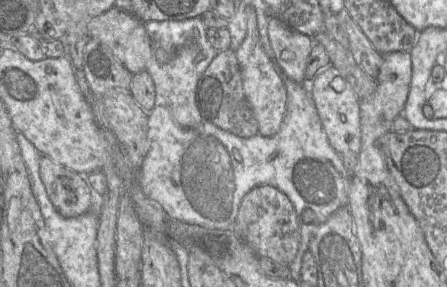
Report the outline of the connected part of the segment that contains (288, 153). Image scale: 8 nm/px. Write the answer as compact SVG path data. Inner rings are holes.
M193 17L184 20L149 21L144 23L144 25L152 45L152 56L147 62L145 70L151 75L154 81L156 99L153 109L148 112L148 150L140 169L136 174L135 184L149 199L157 202L166 212L168 217L209 229L233 229L243 197L251 189L261 185L271 185L283 192L293 204L297 214L299 215L300 223L309 223L309 225L315 229L319 224L325 222L337 209L347 207L352 171L349 171L345 167L341 155L337 153L328 142L313 102L308 83L296 83L288 78L283 72L280 72L287 91L287 105L279 131L272 136L262 136L257 134L248 138L239 137L217 127L210 121L206 120L206 118L203 118L199 113L196 104L197 83L218 52L207 39L207 27L203 23L202 19L200 17Z

